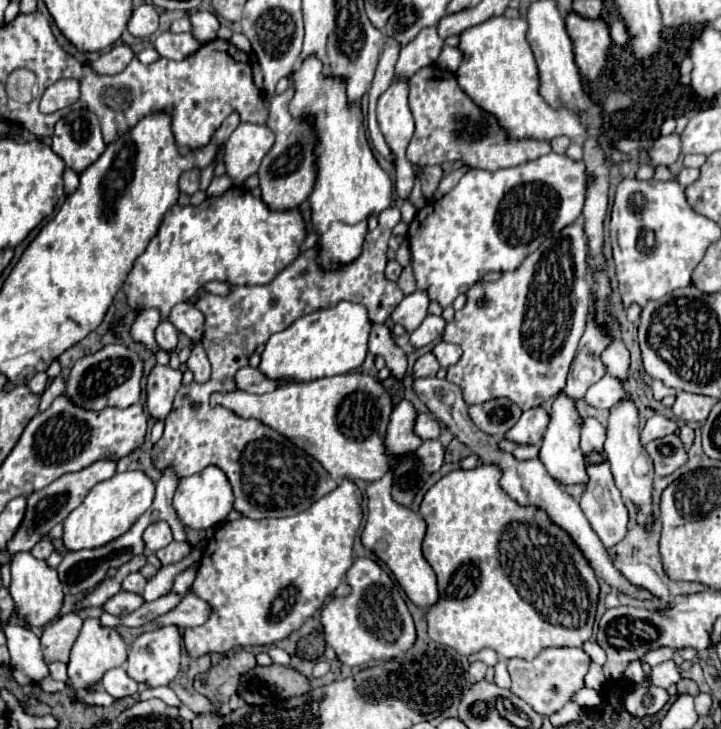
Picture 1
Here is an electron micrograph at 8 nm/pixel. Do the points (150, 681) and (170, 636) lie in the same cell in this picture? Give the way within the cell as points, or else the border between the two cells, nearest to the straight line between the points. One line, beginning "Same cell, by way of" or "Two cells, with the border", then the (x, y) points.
Same cell, by way of (163, 675), (162, 661), (170, 652)

